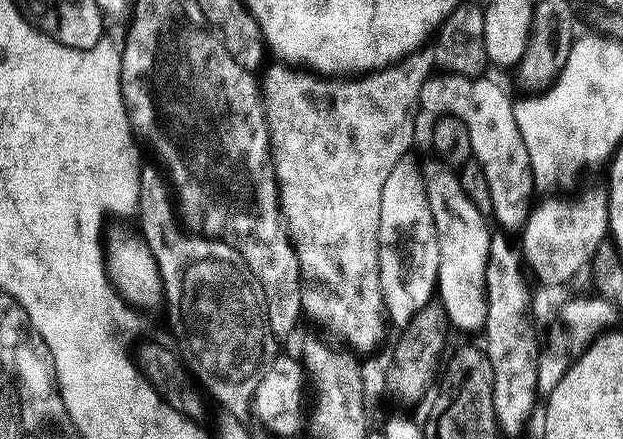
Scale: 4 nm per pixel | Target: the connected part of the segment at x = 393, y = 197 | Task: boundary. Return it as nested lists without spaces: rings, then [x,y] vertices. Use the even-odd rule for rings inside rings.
[[[411,155],[404,156],[390,170],[386,186],[382,186],[382,210],[380,211],[380,246],[382,263],[380,265],[380,284],[384,288],[384,306],[389,319],[396,326],[403,326],[422,308],[431,303],[438,288],[436,275],[440,265],[440,240],[436,236],[436,213],[430,210],[426,176],[420,173]]]

